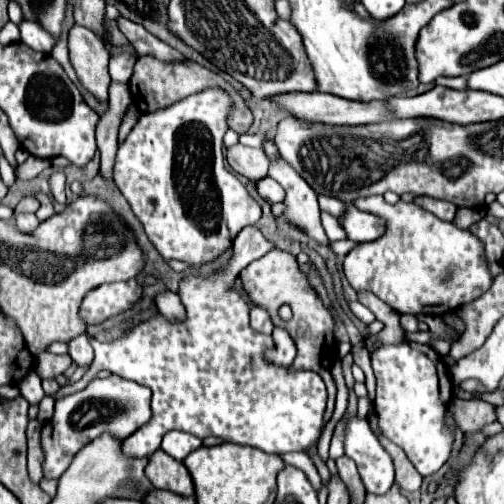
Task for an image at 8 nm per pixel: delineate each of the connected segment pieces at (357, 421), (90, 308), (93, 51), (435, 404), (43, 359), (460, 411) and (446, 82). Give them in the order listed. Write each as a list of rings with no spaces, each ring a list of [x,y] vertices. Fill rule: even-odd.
[[[345,416],[344,452],[357,462],[361,480],[371,494],[387,494],[393,480],[393,460],[379,444],[365,418]]]
[[[135,278],[117,284],[103,284],[85,296],[81,304],[81,314],[87,324],[101,324],[109,316],[115,316],[133,306],[141,296],[141,286]]]
[[[83,26],[69,30],[69,58],[81,84],[99,100],[107,100],[109,50],[99,36]]]
[[[401,342],[381,346],[371,356],[373,372],[377,378],[375,412],[383,434],[407,454],[409,462],[419,474],[435,474],[449,458],[453,436],[445,430],[443,414],[453,396],[449,368],[443,358],[427,344]]]
[[[41,352],[37,356],[37,374],[41,378],[55,378],[59,374],[65,374],[65,370],[73,364],[71,356],[69,354],[51,354],[51,352]]]
[[[453,398],[449,409],[453,410],[461,430],[481,430],[483,426],[497,420],[497,406],[481,399],[463,400]]]
[[[463,76],[439,77],[435,80],[435,84],[441,84],[441,86],[449,86],[449,88],[461,90],[461,88],[467,88],[467,78],[464,78]]]

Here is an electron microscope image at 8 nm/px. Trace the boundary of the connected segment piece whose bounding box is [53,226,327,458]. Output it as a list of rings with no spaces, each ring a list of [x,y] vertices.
[[[247,226],[243,228],[235,242],[233,242],[233,256],[231,260],[217,272],[209,276],[189,274],[179,282],[179,298],[187,310],[185,320],[171,322],[163,314],[155,314],[153,318],[135,324],[133,328],[125,330],[117,340],[113,342],[93,342],[95,358],[89,368],[89,372],[75,384],[63,386],[53,398],[73,394],[77,390],[83,390],[97,372],[109,370],[123,378],[135,380],[137,384],[143,384],[151,388],[151,410],[153,420],[143,424],[139,430],[133,432],[133,436],[125,438],[123,452],[127,456],[149,456],[161,446],[161,438],[169,430],[183,430],[197,438],[217,436],[225,442],[237,442],[245,446],[255,446],[263,452],[271,454],[287,454],[287,452],[305,452],[313,446],[317,446],[317,440],[321,436],[323,424],[325,424],[325,402],[327,402],[327,390],[315,372],[305,370],[291,370],[289,366],[273,364],[265,352],[273,348],[273,338],[269,334],[255,332],[249,324],[249,302],[241,296],[241,292],[235,288],[235,280],[239,272],[253,260],[271,252],[275,248],[273,242],[269,242],[257,228]]]

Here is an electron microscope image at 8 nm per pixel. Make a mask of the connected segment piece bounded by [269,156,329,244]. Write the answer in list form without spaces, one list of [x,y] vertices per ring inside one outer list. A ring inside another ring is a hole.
[[[275,156],[275,160],[271,162],[271,168],[269,168],[269,176],[273,180],[277,180],[287,192],[285,218],[291,224],[299,226],[305,234],[309,234],[317,242],[329,244],[329,240],[323,232],[323,226],[321,226],[315,190],[299,176],[299,172],[283,156]]]

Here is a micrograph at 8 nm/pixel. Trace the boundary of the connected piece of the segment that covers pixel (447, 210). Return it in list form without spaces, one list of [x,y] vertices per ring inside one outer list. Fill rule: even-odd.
[[[417,196],[415,204],[425,208],[427,212],[433,212],[437,218],[449,220],[449,222],[455,218],[455,212],[457,212],[455,204],[449,204],[447,200],[435,200],[435,198],[429,198],[429,196]]]

